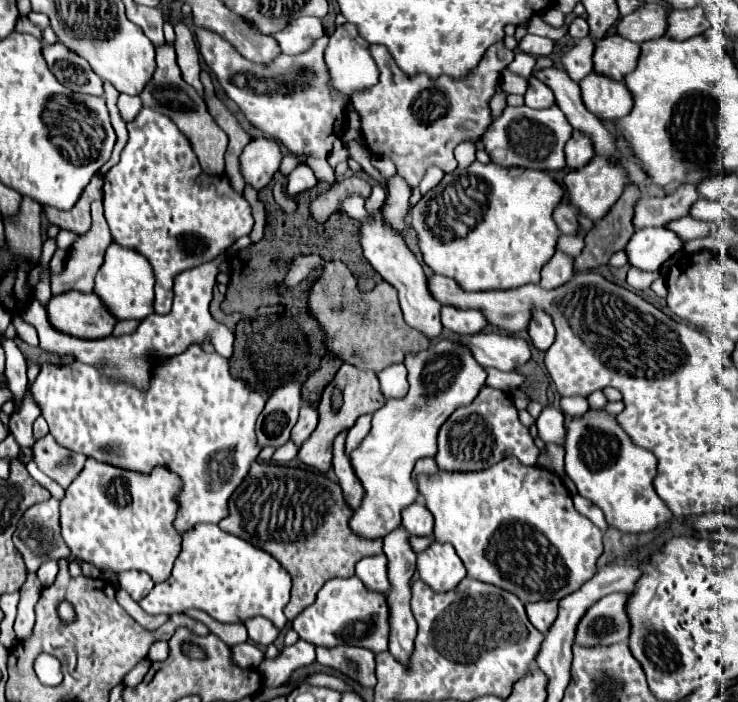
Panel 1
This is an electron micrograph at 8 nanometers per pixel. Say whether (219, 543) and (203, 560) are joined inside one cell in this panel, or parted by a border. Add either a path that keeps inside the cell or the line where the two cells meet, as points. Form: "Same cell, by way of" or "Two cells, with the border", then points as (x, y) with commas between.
Same cell, by way of (212, 554)

